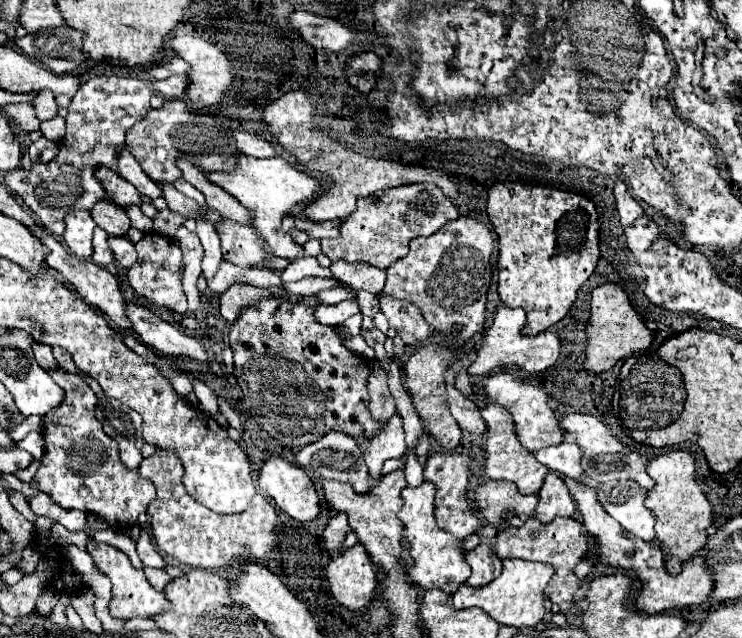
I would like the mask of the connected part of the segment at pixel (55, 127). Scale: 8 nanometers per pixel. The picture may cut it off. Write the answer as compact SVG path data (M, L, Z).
M57 116L57 118L49 120L49 122L43 122L41 132L43 132L43 136L59 142L65 136L65 118Z

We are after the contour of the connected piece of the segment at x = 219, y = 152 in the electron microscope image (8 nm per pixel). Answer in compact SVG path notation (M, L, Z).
M169 100L161 108L151 110L145 120L137 122L127 132L125 146L155 182L175 184L181 180L183 176L177 168L179 158L189 160L193 166L205 172L233 172L237 166L237 146L233 144L233 132L231 128L221 126L221 118L211 118L211 114L189 112L185 100Z

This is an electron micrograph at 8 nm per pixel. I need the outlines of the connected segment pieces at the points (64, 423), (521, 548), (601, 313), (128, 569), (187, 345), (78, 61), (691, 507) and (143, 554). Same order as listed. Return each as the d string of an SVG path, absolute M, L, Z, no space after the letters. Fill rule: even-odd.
M53 372L51 378L65 390L65 400L43 416L45 456L33 484L49 494L61 508L93 512L103 516L105 522L117 530L133 526L137 516L147 512L147 506L155 496L155 486L139 476L139 472L129 472L119 460L117 442L103 432L103 426L95 416L99 400L89 384L81 376L67 372Z
M529 518L519 528L505 528L497 534L495 554L499 558L523 558L523 560L539 560L555 566L555 582L547 586L547 598L555 602L561 612L567 612L575 604L575 596L581 588L581 580L575 576L575 566L587 558L587 536L583 534L583 524L575 518L557 518L549 524L539 522L537 518Z
M607 282L593 290L587 340L589 340L589 346L587 346L585 370L599 374L599 372L609 370L619 360L629 358L635 352L651 348L653 332L645 326L645 322L641 320L637 310L631 306L631 300L629 300L625 288L617 282Z
M89 540L89 542L87 542L87 552L93 556L97 568L99 568L101 572L105 572L105 574L111 578L111 584L113 584L113 598L111 598L111 602L109 602L109 612L111 612L113 618L121 618L121 620L153 618L153 616L157 616L157 614L161 614L161 612L165 612L165 610L171 608L169 600L165 600L165 596L163 596L161 592L157 592L157 590L149 584L149 580L145 578L143 572L139 572L139 570L135 570L135 568L131 566L129 558L127 558L121 550L113 548L113 546L109 546L109 544L103 544L103 542Z
M127 302L125 308L127 308L125 314L127 314L129 322L133 324L135 334L139 334L141 340L149 348L157 350L163 356L173 356L173 358L187 356L197 362L209 360L207 352L203 350L203 346L195 338L183 334L177 326L159 318L147 306L141 306L137 302Z
M69 26L27 34L17 38L17 46L23 48L29 58L39 60L39 64L47 66L55 74L73 72L85 62L85 54L81 52L81 32Z
M675 450L657 456L647 466L649 476L657 482L649 492L645 506L651 508L657 516L655 532L665 550L665 564L669 574L679 574L685 560L691 560L701 548L705 548L709 538L709 528L715 526L715 516L711 512L711 502L699 490L695 478L695 456L689 450Z
M141 532L139 540L137 540L137 554L139 554L139 558L145 562L145 566L163 568L163 558L161 558L161 560L157 558L157 552L155 552L155 548L151 546L149 536L147 536L145 532Z

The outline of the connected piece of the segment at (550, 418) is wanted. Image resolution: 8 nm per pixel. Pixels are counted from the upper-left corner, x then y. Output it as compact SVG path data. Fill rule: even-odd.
M505 372L505 374L489 376L485 380L485 396L487 396L487 400L491 404L501 404L513 414L519 442L529 452L537 452L537 450L541 450L545 446L555 446L555 444L561 444L565 440L565 432L561 432L557 416L555 416L553 408L549 406L549 396L545 394L545 390L541 386L523 382L513 372Z

